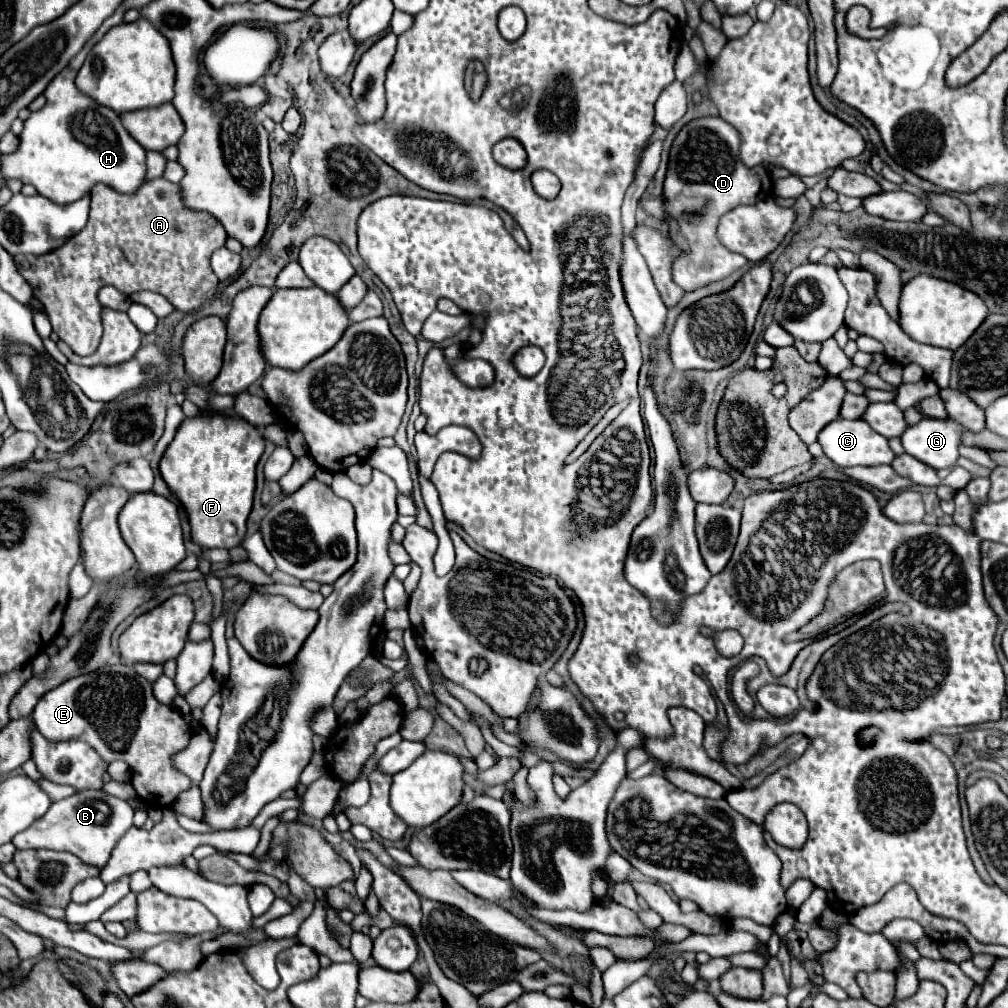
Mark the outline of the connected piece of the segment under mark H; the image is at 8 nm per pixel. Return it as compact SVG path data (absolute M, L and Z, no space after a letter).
M61 70L49 82L49 98L47 104L31 112L25 120L25 128L19 134L19 148L13 154L1 156L1 176L3 180L17 178L23 184L33 184L37 192L55 204L71 204L81 200L95 184L105 184L121 194L133 194L145 182L147 166L145 166L145 150L125 132L119 116L101 104L93 104L89 96L77 92L75 88L75 74L73 70Z

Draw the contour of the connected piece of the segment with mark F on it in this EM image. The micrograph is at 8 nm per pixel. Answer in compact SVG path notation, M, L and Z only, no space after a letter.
M215 412L211 416L187 418L179 426L175 438L171 440L159 462L159 472L169 490L173 492L173 496L181 502L181 506L187 512L187 520L191 526L191 542L195 542L201 548L227 548L227 550L241 544L247 530L245 528L247 516L253 506L255 466L263 450L265 450L265 440L261 438L259 430L243 418Z

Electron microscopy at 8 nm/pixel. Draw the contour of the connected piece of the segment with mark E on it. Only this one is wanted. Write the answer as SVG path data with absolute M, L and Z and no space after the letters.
M125 664L81 674L77 678L71 678L71 680L59 684L57 688L53 688L41 696L41 700L37 702L37 706L31 714L31 720L47 740L53 740L53 742L73 740L73 738L85 740L107 762L125 760L133 772L131 784L137 790L137 796L147 806L159 806L159 808L171 806L181 792L191 788L191 778L177 772L171 766L171 756L189 744L191 734L193 734L191 726L185 722L185 718L181 716L179 710L157 702L157 698L151 692L151 682L147 682L143 676L139 676L133 668L129 668Z

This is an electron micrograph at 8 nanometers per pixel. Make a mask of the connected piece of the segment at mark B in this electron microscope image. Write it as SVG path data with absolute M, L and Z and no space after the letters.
M83 790L59 802L53 802L49 806L49 812L45 812L41 820L35 820L25 832L13 836L11 842L19 850L49 848L71 852L77 858L85 860L85 864L95 866L101 872L109 862L113 846L131 826L133 826L133 808L125 800L115 798L103 790Z

